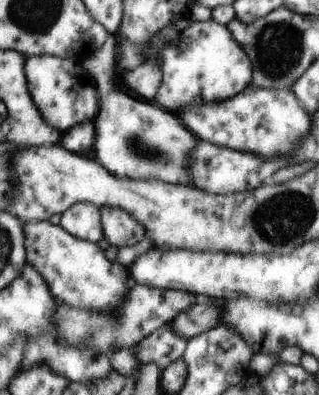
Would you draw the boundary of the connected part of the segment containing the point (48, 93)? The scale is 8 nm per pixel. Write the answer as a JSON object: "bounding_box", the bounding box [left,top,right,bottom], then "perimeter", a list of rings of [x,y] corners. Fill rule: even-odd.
{"bounding_box":[24,54,100,133],"perimeter":[[[45,54],[28,57],[27,67],[24,70],[27,74],[29,95],[36,108],[40,110],[41,117],[44,117],[49,125],[55,129],[61,129],[61,133],[64,133],[67,129],[96,118],[97,112],[100,111],[99,101],[97,101],[99,86],[97,81],[83,68],[81,62]]]}

